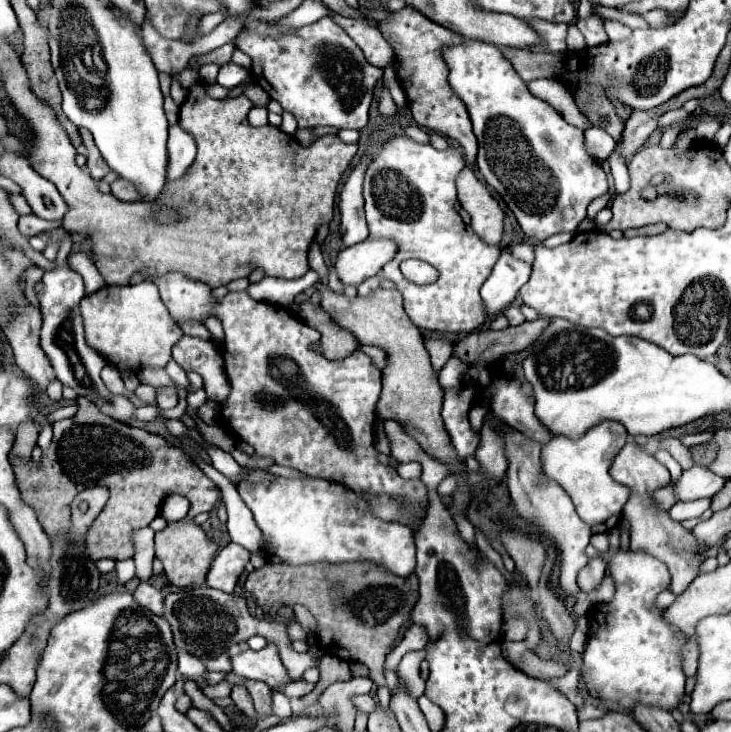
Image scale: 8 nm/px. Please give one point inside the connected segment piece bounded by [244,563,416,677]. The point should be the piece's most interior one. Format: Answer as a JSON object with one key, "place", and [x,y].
{"place":[361,622]}

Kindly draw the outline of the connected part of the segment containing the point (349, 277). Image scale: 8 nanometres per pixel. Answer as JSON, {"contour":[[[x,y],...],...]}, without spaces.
{"contour":[[[378,239],[378,241],[362,241],[358,245],[346,247],[338,253],[334,261],[336,275],[344,287],[358,287],[368,277],[380,273],[382,265],[386,265],[396,253],[394,241]]]}

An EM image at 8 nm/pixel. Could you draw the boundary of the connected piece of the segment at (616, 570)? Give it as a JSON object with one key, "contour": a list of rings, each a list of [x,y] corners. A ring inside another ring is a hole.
{"contour":[[[618,551],[610,561],[616,595],[610,605],[594,605],[588,611],[590,643],[584,653],[586,689],[596,699],[610,699],[626,709],[634,701],[646,701],[662,709],[676,709],[684,695],[686,677],[678,661],[678,645],[684,637],[662,621],[662,609],[654,609],[654,597],[670,583],[666,565],[646,553]]]}

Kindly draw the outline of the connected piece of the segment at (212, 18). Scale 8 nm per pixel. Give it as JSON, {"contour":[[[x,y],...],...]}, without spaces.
{"contour":[[[224,13],[207,14],[201,19],[200,37],[210,33],[216,26],[218,26],[225,19]]]}

